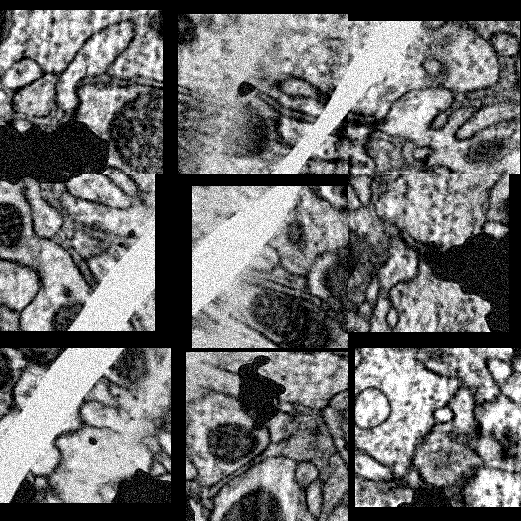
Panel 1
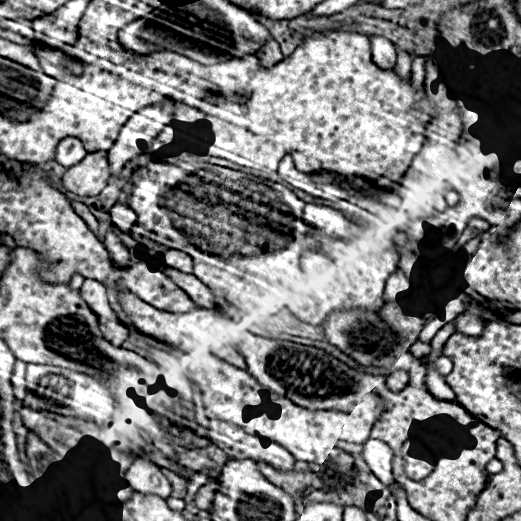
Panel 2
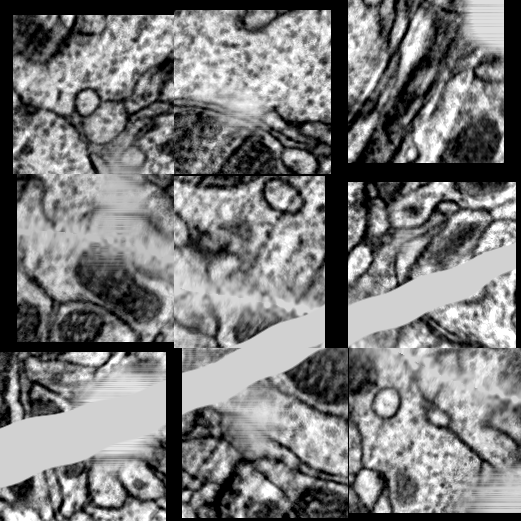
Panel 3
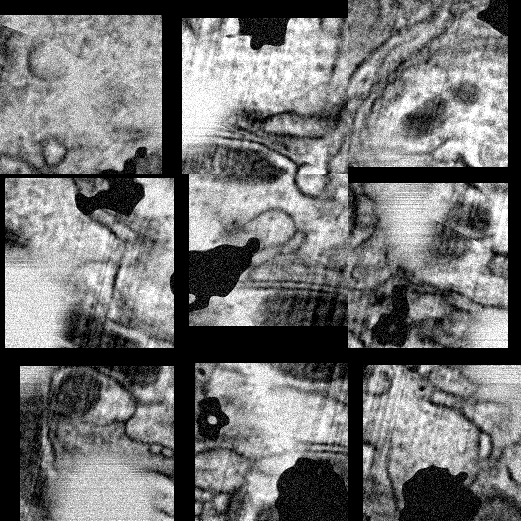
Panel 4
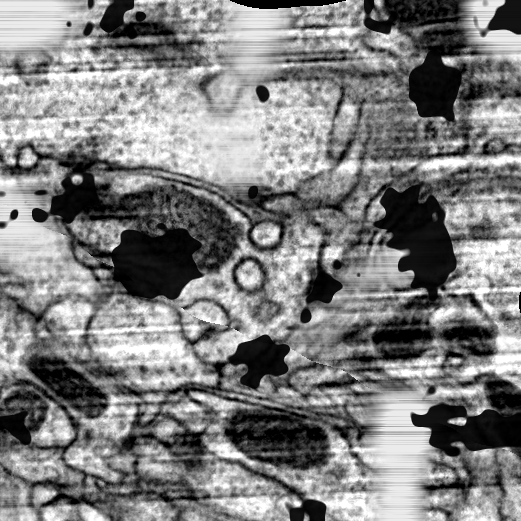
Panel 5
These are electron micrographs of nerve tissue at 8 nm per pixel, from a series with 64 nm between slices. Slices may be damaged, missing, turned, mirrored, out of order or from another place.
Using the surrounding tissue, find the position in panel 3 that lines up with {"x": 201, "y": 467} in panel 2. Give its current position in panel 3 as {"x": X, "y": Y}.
{"x": 208, "y": 461}

